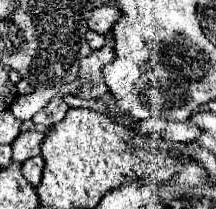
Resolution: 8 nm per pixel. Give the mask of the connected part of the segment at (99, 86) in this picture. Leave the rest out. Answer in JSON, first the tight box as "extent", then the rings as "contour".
{"extent":[78,46,114,98],"contour":[[[102,46],[100,50],[94,50],[90,56],[80,60],[80,80],[82,80],[82,88],[78,92],[80,98],[100,98],[102,94],[108,92],[102,68],[112,60],[114,60],[112,46]]]}

